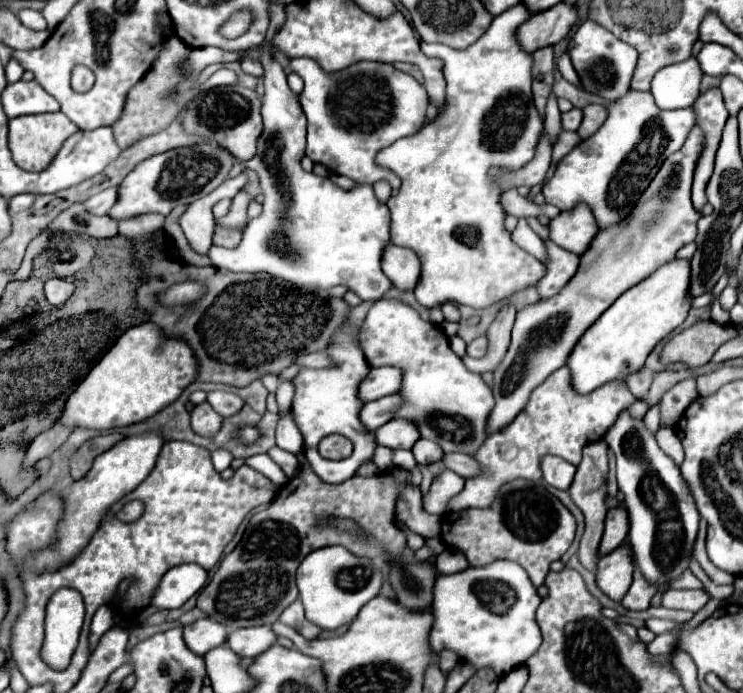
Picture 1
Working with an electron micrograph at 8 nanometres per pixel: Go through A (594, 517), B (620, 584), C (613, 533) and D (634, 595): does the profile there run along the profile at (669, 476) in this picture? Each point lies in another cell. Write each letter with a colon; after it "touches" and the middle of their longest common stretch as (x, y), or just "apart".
A: touches (606, 443)
B: touches (632, 551)
C: touches (628, 520)
D: touches (645, 578)

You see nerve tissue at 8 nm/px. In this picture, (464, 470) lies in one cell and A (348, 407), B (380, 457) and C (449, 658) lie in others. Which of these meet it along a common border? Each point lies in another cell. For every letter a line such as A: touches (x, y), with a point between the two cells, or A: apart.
A: apart
B: apart
C: apart

